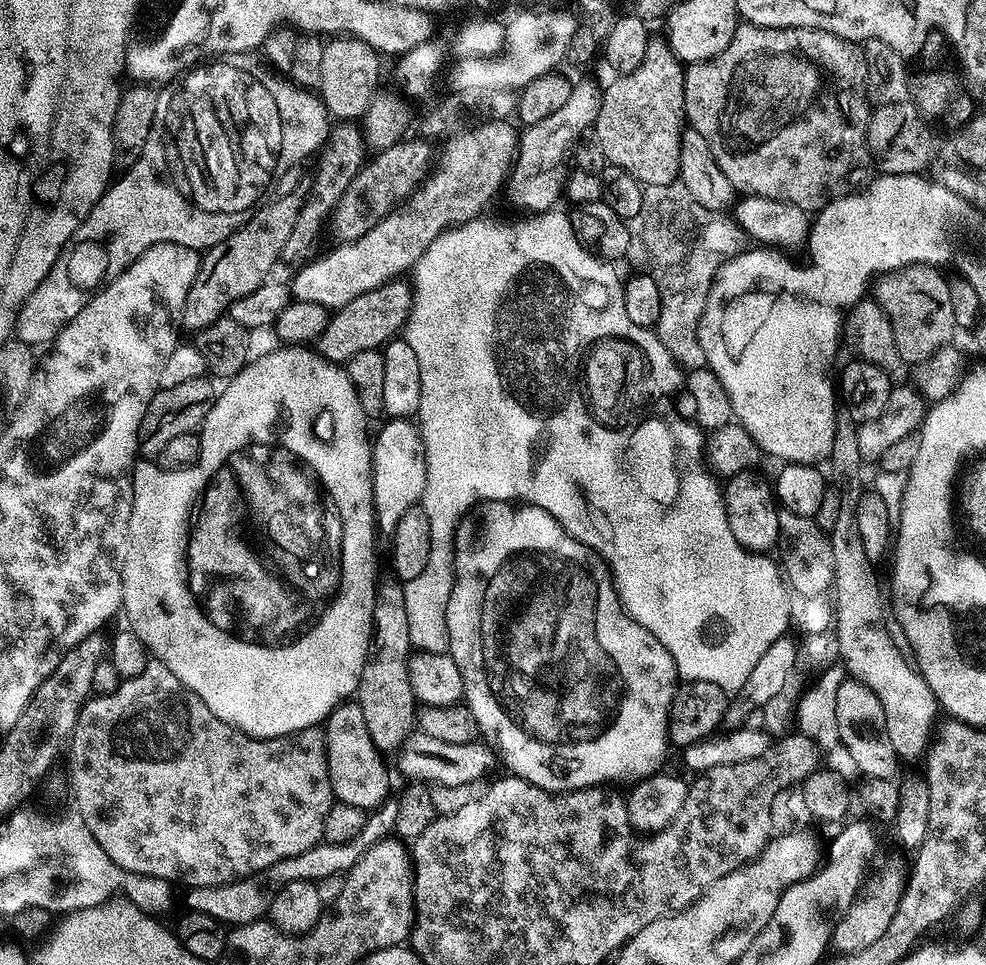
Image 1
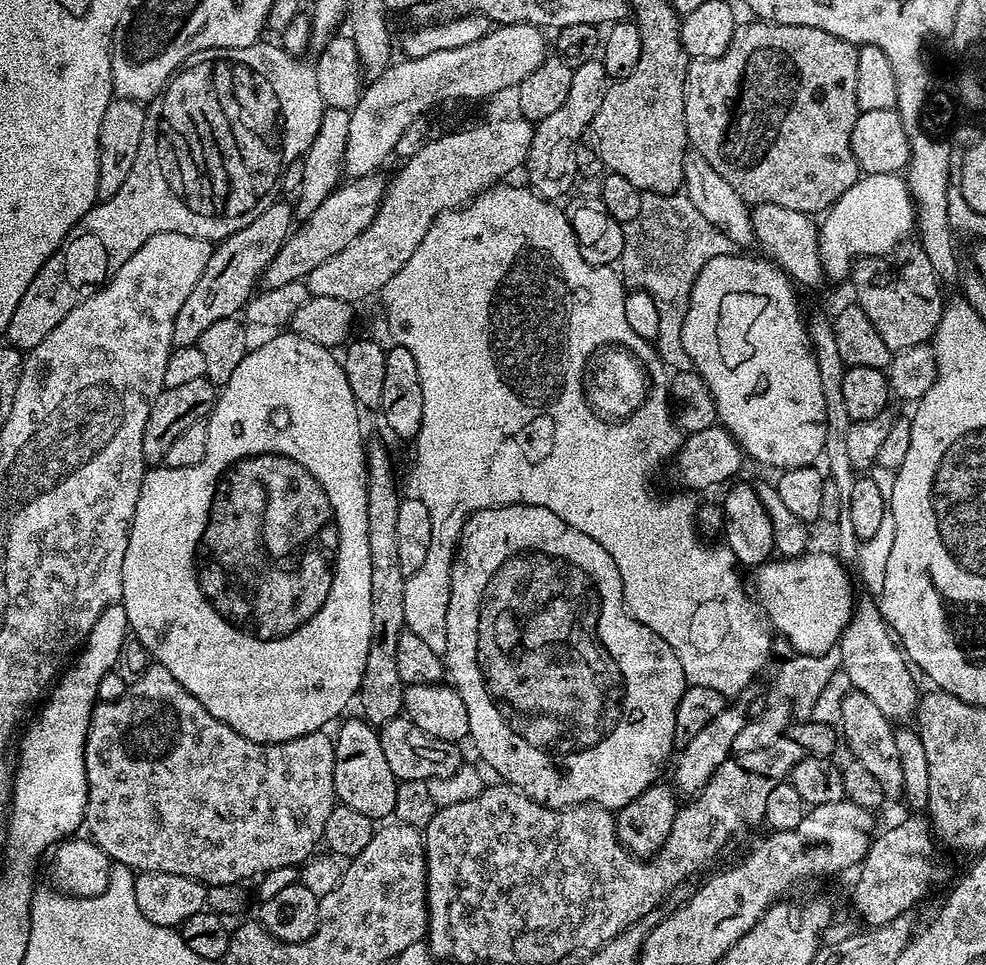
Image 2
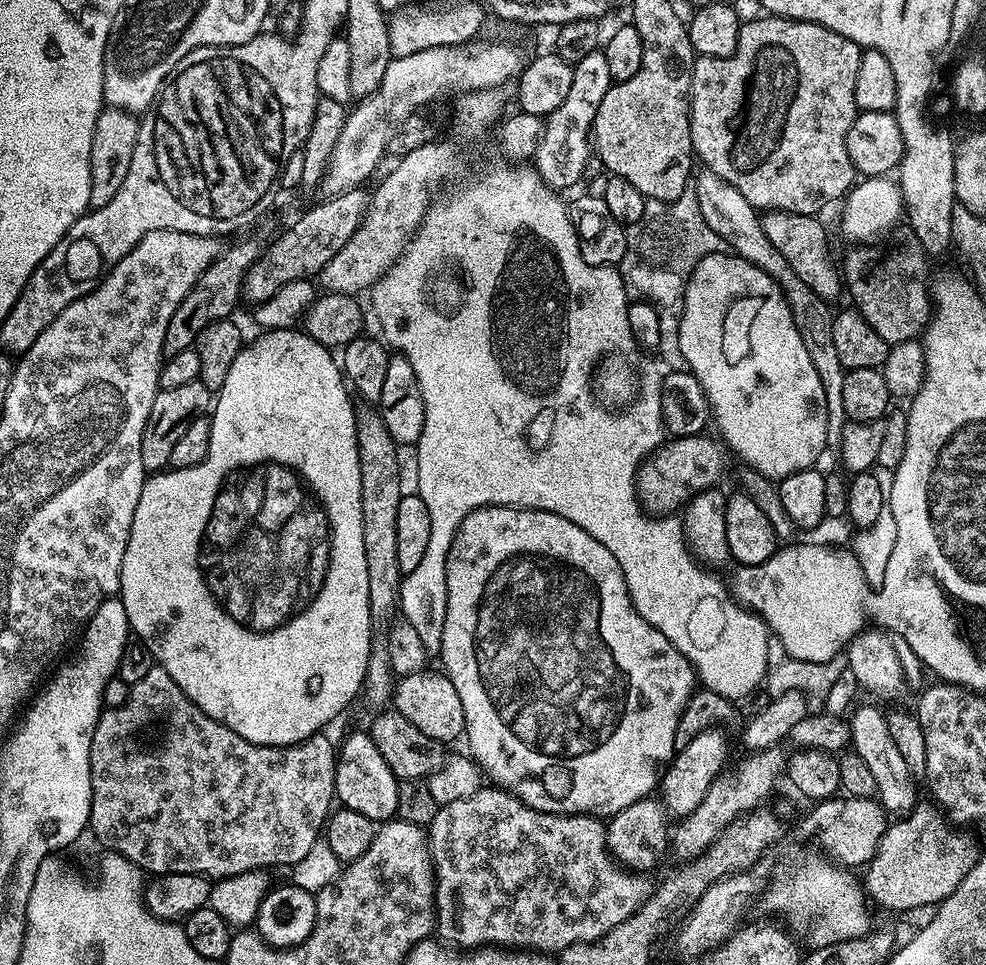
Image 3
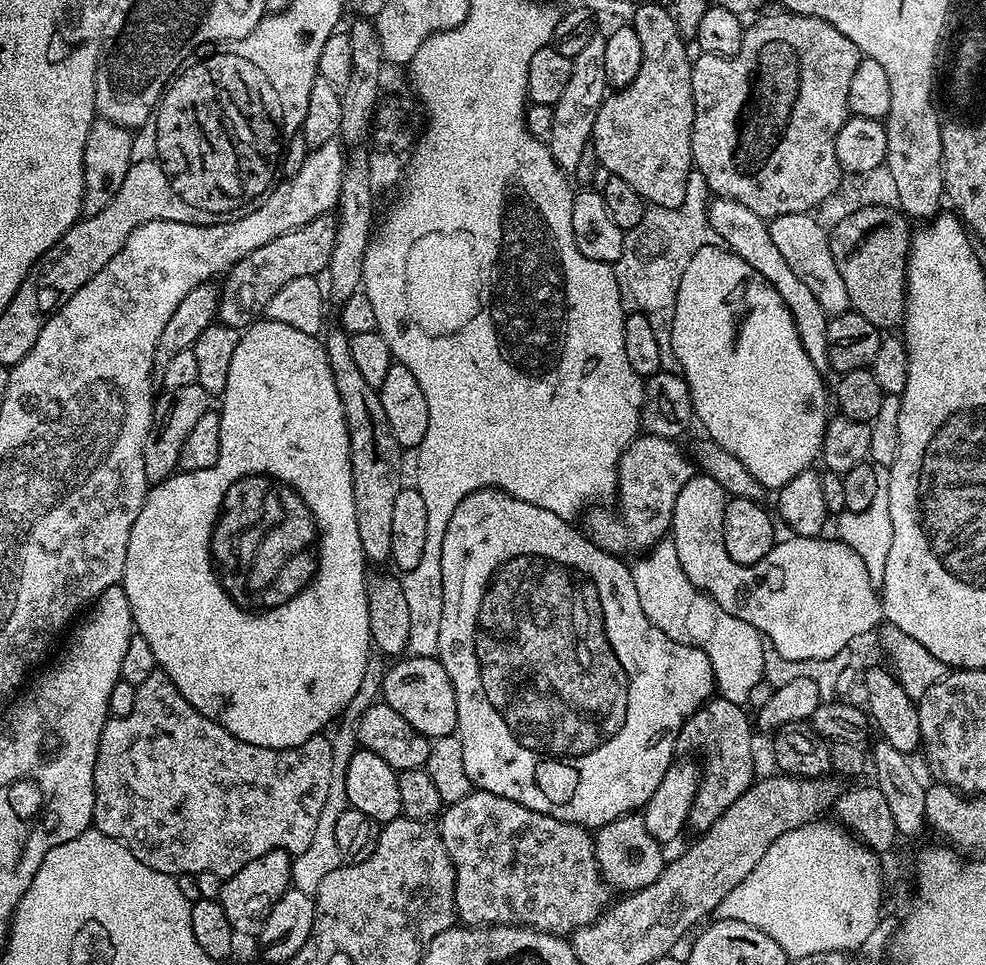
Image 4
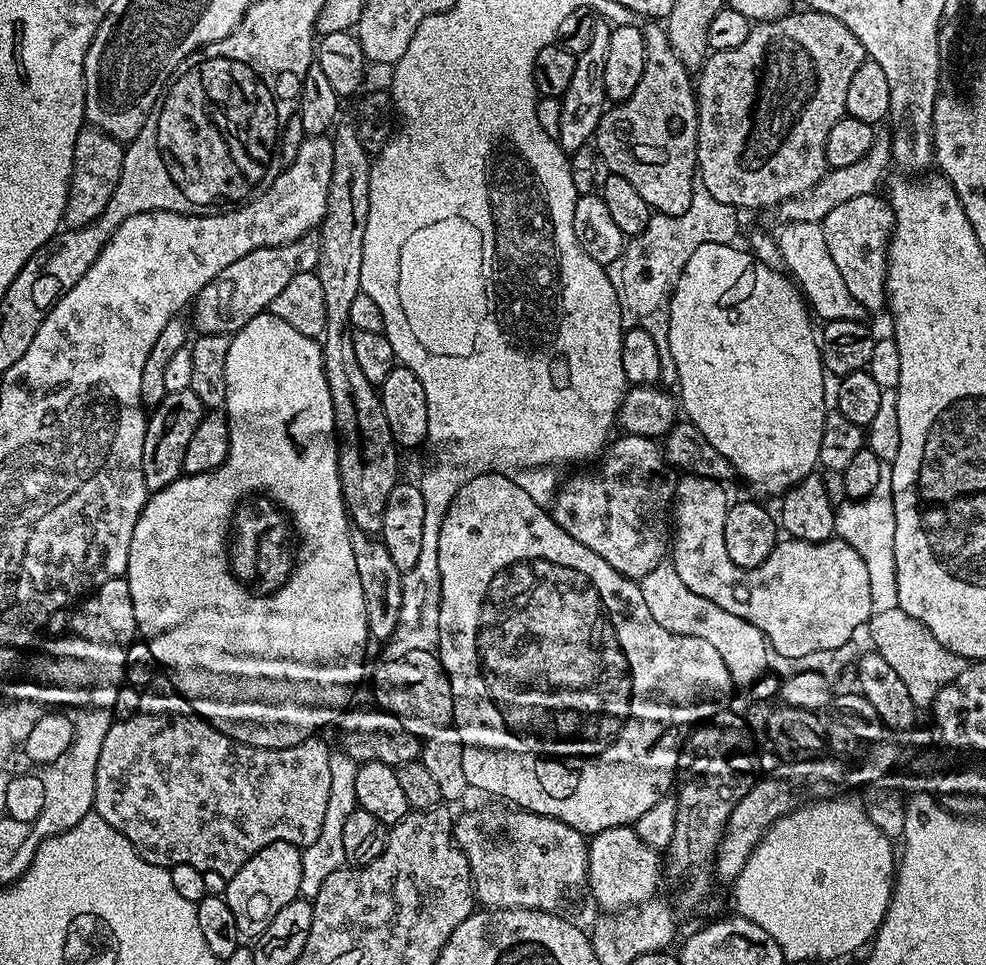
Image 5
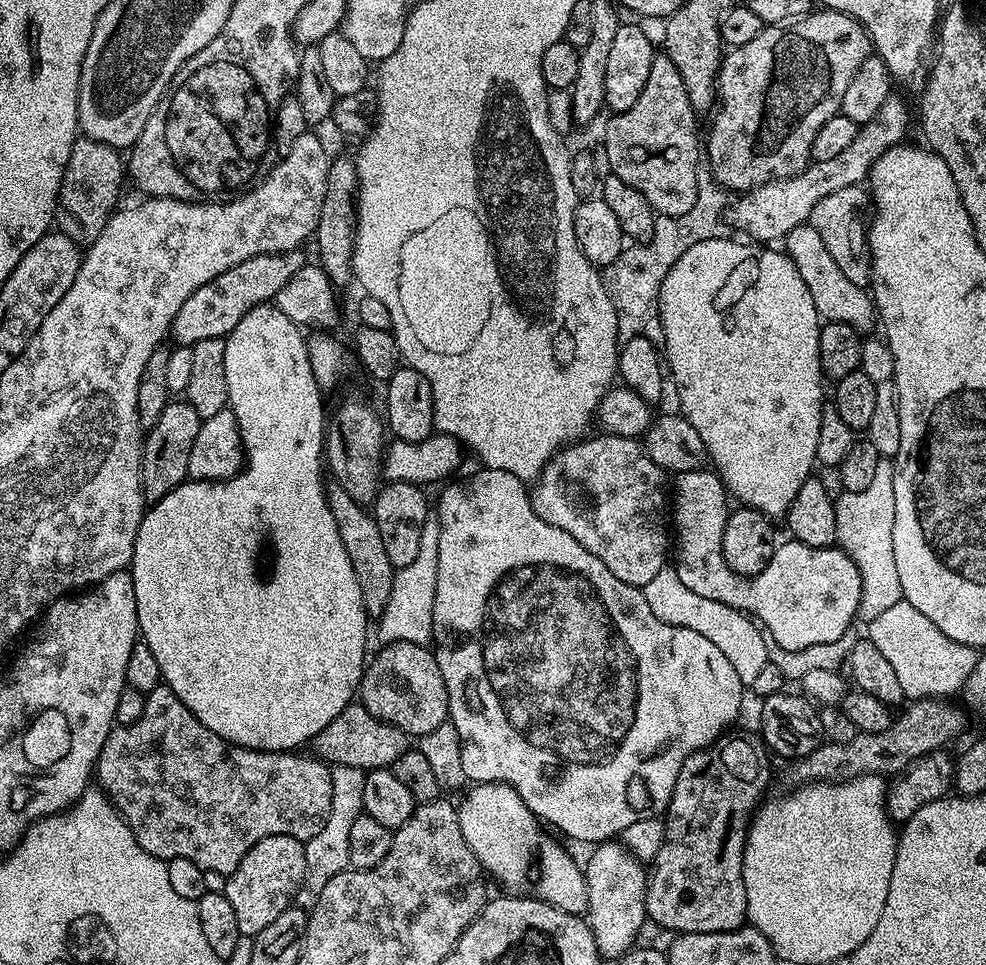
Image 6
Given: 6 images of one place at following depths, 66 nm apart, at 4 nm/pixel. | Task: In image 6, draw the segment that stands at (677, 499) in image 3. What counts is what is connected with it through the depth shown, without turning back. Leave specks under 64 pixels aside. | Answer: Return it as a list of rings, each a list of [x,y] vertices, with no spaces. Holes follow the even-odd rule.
[[[599,434],[593,440],[589,438],[581,438],[563,448],[559,452],[555,452],[548,464],[544,467],[542,475],[531,485],[530,499],[532,501],[532,509],[538,514],[538,518],[542,518],[546,522],[550,522],[550,526],[558,526],[558,530],[566,530],[566,534],[570,534],[570,538],[574,538],[586,550],[590,550],[590,554],[598,557],[606,566],[606,570],[610,570],[610,574],[614,574],[614,578],[622,578],[622,582],[626,582],[630,586],[643,589],[648,584],[654,574],[665,571],[667,562],[670,560],[670,524],[666,519],[666,508],[664,512],[664,479],[666,473],[664,469],[659,468],[653,460],[648,457],[648,453],[644,450],[644,445],[639,439],[631,436],[610,436],[607,434]]]

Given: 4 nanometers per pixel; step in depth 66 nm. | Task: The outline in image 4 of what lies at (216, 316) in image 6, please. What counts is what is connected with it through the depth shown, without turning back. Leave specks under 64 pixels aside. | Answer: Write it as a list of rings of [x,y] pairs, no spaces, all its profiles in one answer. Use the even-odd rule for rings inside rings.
[[[332,214],[314,218],[306,222],[306,226],[274,238],[274,242],[258,246],[253,252],[246,254],[246,258],[242,258],[234,267],[228,269],[223,277],[224,284],[219,285],[219,323],[243,330],[265,315],[267,303],[282,286],[294,278],[307,275],[319,277],[328,267],[330,254],[334,254],[336,222],[337,217]]]

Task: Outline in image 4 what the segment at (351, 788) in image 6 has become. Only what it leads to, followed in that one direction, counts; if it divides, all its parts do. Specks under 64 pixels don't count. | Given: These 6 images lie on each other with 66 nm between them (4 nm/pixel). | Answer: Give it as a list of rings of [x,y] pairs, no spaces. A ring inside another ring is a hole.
[[[341,719],[335,725],[336,733],[331,733],[330,736],[334,754],[330,794],[326,794],[326,806],[322,806],[322,818],[318,818],[318,830],[314,830],[314,842],[310,842],[310,846],[306,846],[306,850],[295,853],[292,861],[291,887],[302,890],[302,894],[311,897],[315,897],[318,886],[322,886],[322,878],[326,878],[326,874],[330,874],[330,870],[339,868],[342,863],[338,842],[334,838],[334,826],[338,826],[338,818],[350,807],[346,794],[346,766],[350,764],[350,758],[358,751],[355,723],[351,719],[343,720]]]

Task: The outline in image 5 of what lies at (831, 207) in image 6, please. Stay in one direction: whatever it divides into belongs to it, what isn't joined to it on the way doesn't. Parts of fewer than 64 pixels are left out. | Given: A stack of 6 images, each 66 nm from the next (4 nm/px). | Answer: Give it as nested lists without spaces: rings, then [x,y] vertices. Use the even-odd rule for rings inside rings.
[[[868,193],[850,198],[830,210],[822,221],[826,250],[830,250],[830,258],[834,258],[834,263],[838,265],[850,294],[858,298],[868,314],[883,309],[886,304],[884,280],[888,277],[888,241],[896,221],[891,203],[878,195]]]

